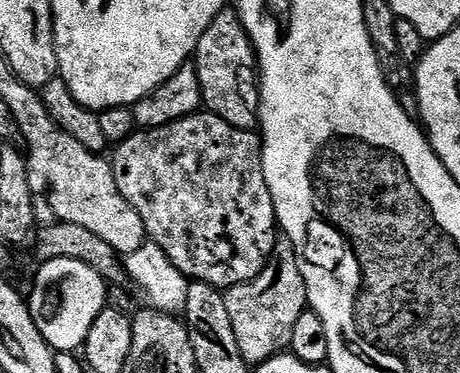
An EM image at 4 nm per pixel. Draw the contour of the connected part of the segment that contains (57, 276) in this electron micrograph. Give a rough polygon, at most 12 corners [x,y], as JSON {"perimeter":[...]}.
{"perimeter":[[73,258],[38,265],[29,307],[55,352],[75,352],[108,283]]}

